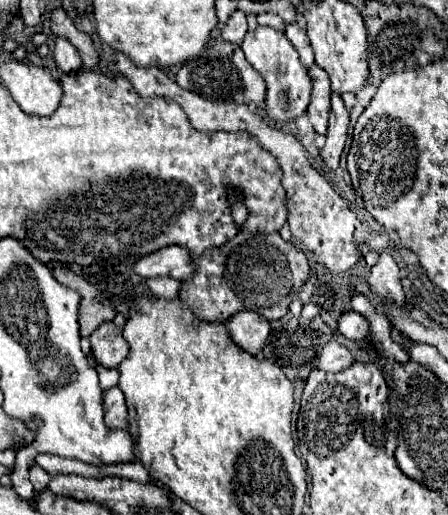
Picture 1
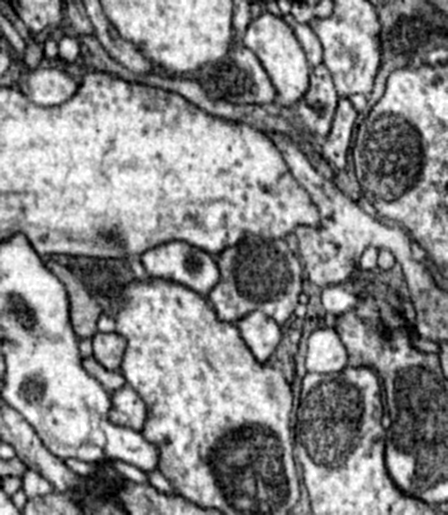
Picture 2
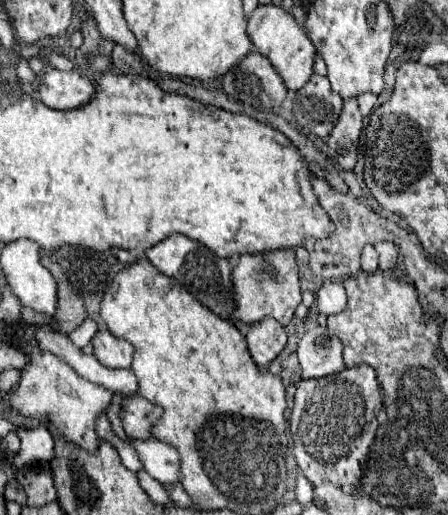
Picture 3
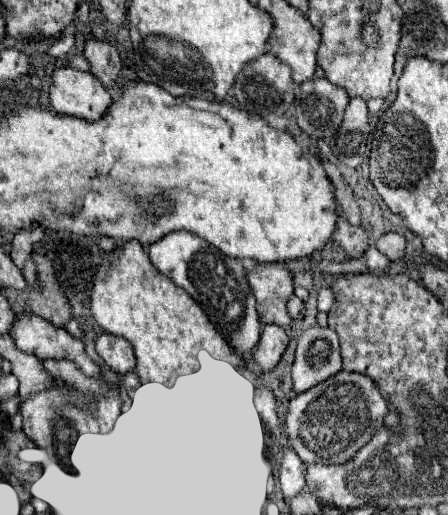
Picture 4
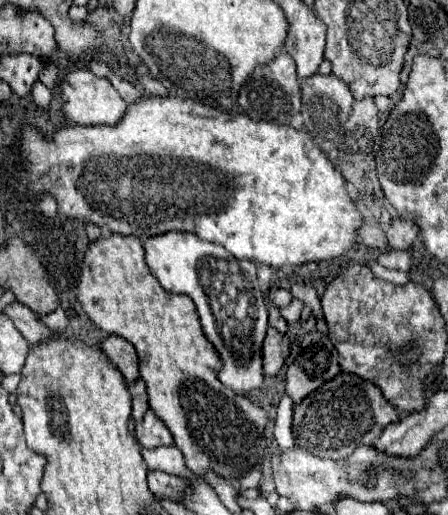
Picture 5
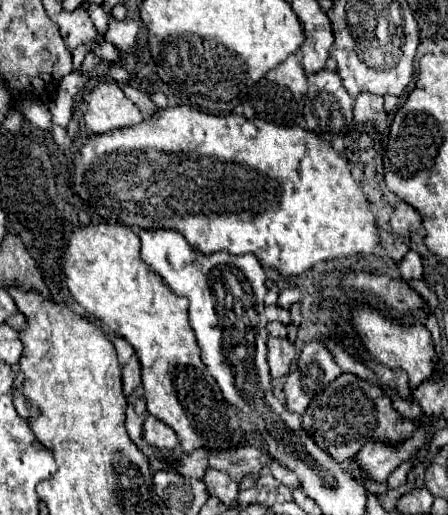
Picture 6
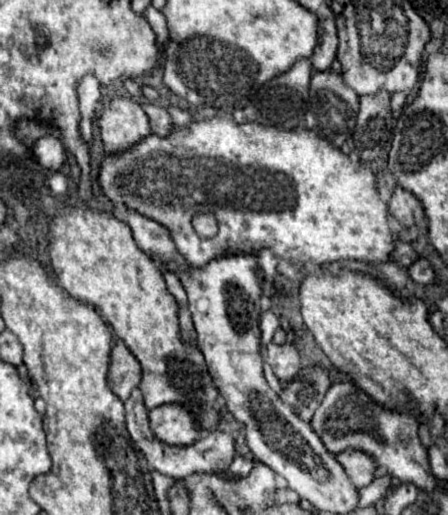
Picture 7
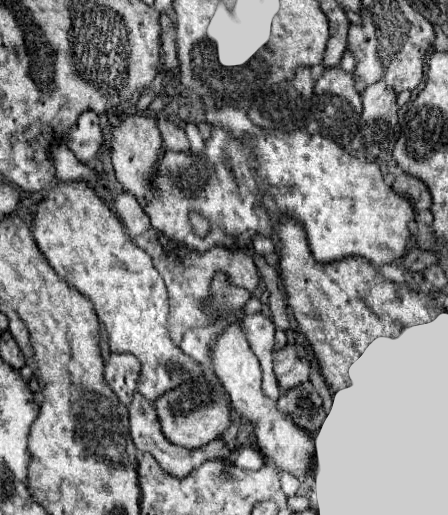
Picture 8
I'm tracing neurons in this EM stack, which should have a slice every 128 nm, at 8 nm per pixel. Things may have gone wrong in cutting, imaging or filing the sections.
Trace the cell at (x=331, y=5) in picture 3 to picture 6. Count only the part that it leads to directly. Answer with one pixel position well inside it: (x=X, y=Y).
(x=376, y=34)

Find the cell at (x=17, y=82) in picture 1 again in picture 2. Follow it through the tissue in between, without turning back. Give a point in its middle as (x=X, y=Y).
(x=45, y=87)

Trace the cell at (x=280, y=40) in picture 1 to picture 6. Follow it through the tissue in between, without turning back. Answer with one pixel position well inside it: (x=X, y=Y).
(x=315, y=51)

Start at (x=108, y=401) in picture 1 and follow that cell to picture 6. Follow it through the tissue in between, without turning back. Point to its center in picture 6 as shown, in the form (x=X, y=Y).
(x=156, y=433)

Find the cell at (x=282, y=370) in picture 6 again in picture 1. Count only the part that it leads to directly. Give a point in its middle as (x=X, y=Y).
(x=250, y=331)

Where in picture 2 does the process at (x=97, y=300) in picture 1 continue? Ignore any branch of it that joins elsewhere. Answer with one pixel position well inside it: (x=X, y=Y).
(x=84, y=311)

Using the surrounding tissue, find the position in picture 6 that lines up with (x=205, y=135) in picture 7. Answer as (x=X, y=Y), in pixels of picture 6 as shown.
(x=205, y=135)

